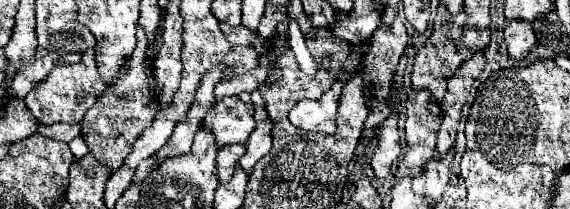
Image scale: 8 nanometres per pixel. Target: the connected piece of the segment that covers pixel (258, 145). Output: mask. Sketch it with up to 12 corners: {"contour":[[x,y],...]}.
{"contour":[[263,105],[255,107],[257,127],[245,143],[239,165],[251,173],[271,149],[271,119]]}

